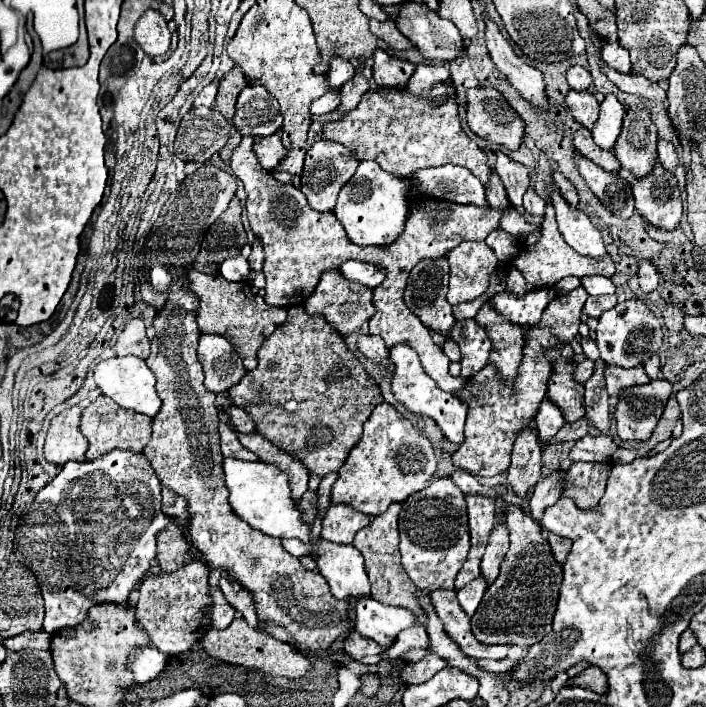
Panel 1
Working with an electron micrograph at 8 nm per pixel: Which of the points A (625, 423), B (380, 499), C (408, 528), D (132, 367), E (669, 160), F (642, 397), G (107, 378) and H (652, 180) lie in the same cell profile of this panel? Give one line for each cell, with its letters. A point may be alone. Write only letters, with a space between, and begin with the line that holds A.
A F
B
C
D G
E
H

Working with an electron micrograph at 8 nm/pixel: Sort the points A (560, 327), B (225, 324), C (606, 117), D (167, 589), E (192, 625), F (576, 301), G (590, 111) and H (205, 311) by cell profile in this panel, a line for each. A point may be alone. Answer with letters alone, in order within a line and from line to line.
A F
B H
C
D E
G

